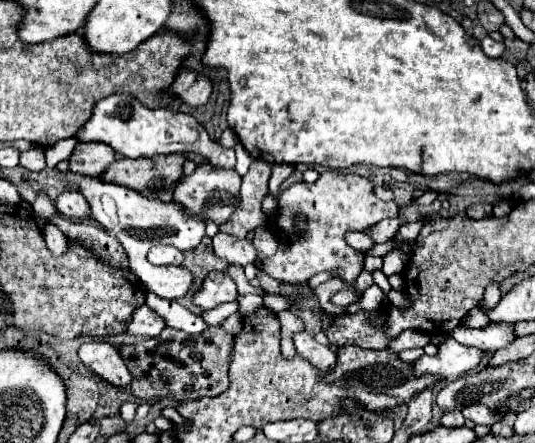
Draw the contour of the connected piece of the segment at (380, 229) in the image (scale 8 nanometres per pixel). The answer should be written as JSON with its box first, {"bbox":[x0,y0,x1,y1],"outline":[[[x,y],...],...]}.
{"bbox":[365,218,405,244],"outline":[[[389,218],[389,220],[381,220],[379,224],[375,224],[375,228],[369,228],[365,234],[371,236],[377,244],[385,242],[385,240],[391,240],[395,238],[397,230],[405,224],[403,218]]]}

